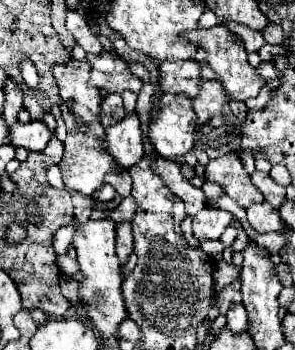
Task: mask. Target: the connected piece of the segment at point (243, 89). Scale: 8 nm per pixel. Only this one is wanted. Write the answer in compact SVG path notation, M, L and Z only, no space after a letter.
M215 25L211 29L195 29L187 33L187 39L195 43L197 47L205 49L207 65L217 73L217 81L223 85L223 91L231 101L245 101L249 97L255 97L259 89L265 85L265 79L257 75L255 67L249 65L247 61L247 51L243 43L239 43L239 37L233 35L225 25Z

